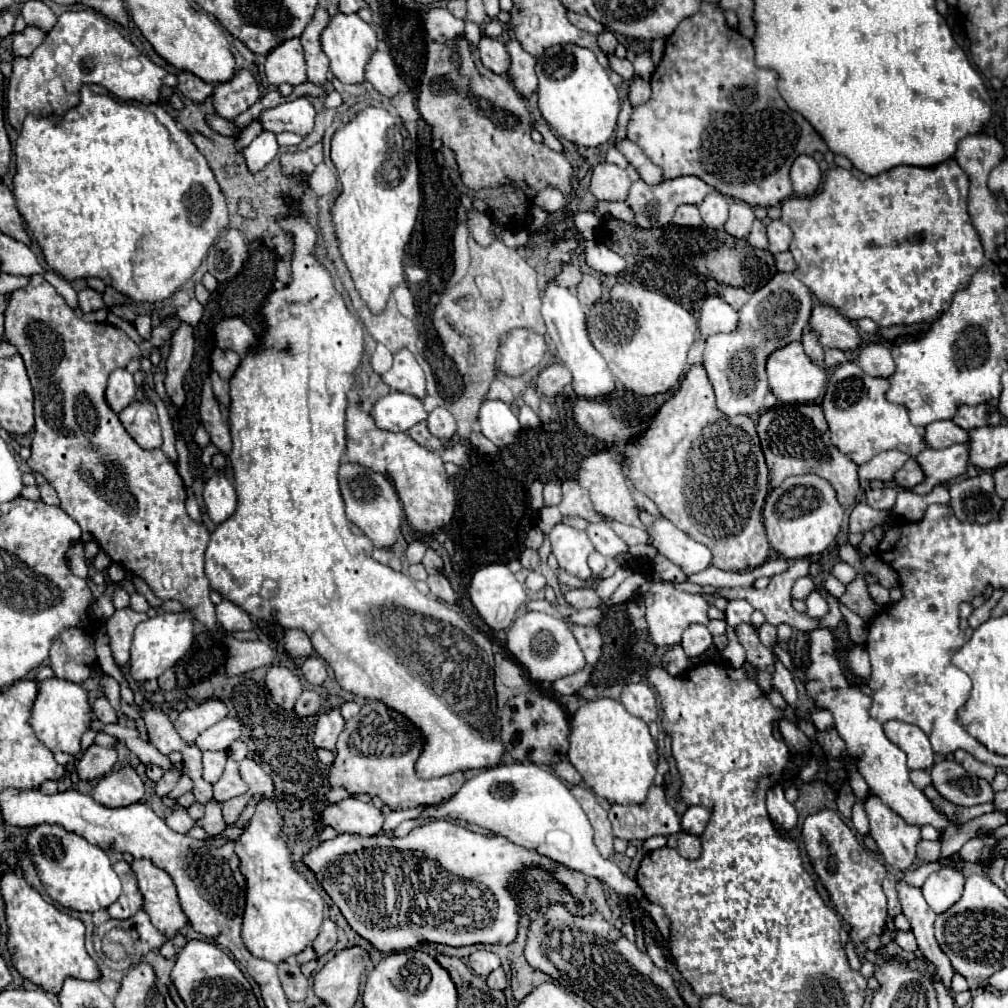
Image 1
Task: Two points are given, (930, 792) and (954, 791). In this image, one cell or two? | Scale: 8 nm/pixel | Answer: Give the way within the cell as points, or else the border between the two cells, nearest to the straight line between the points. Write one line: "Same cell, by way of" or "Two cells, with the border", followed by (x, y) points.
Two cells, with the border (932, 785), (945, 800), (949, 800), (949, 802), (959, 806), (971, 807), (992, 802)

